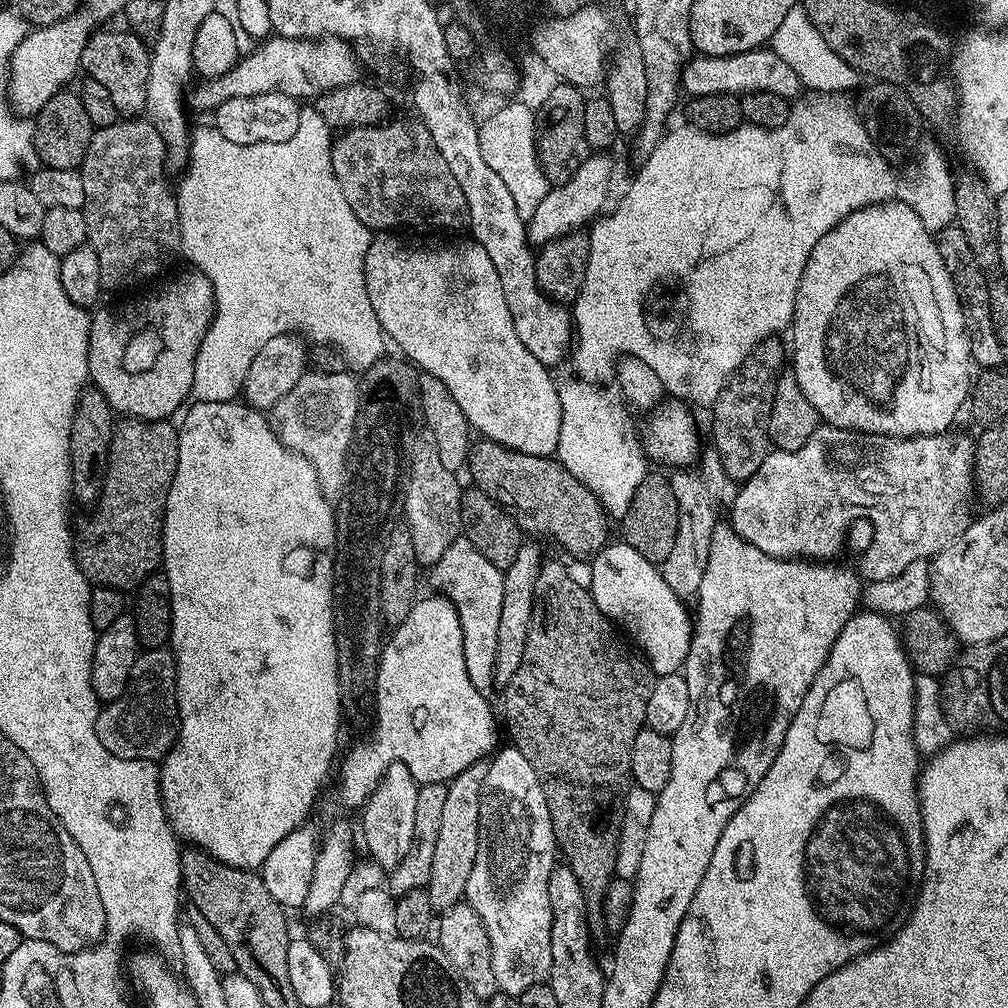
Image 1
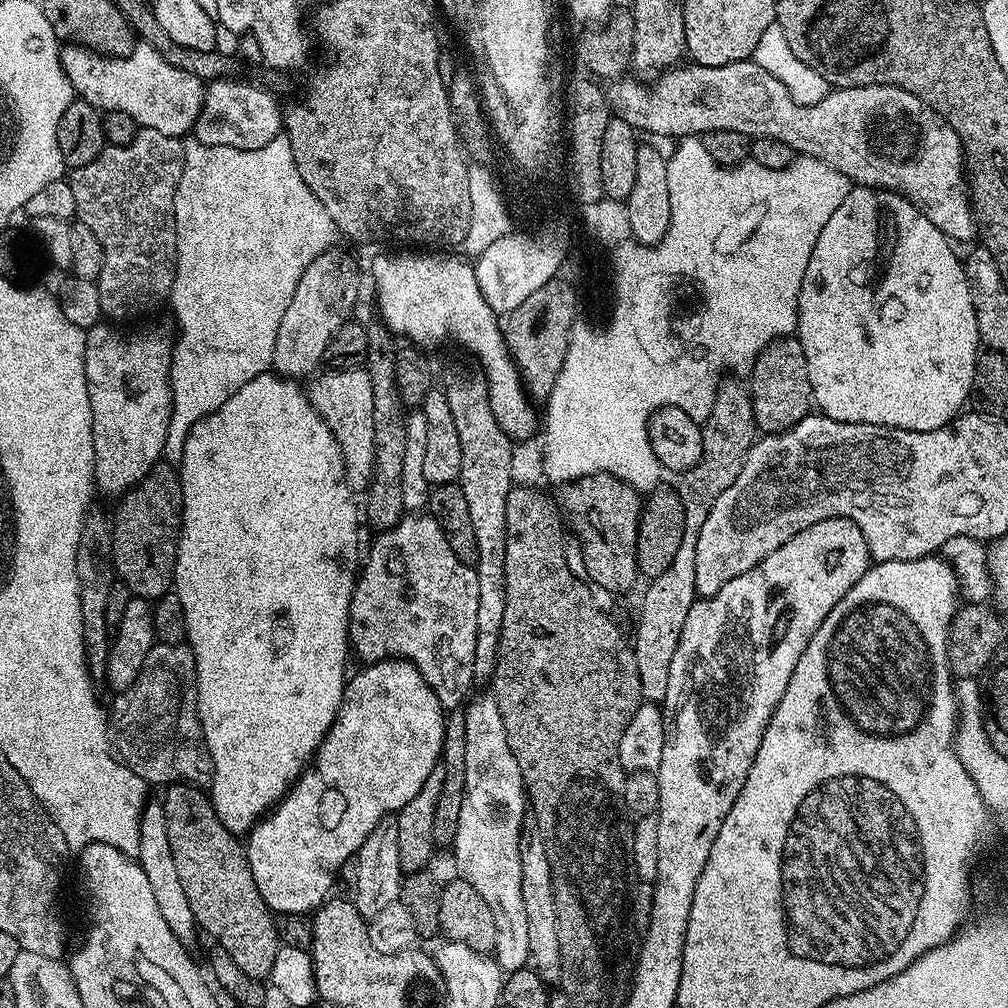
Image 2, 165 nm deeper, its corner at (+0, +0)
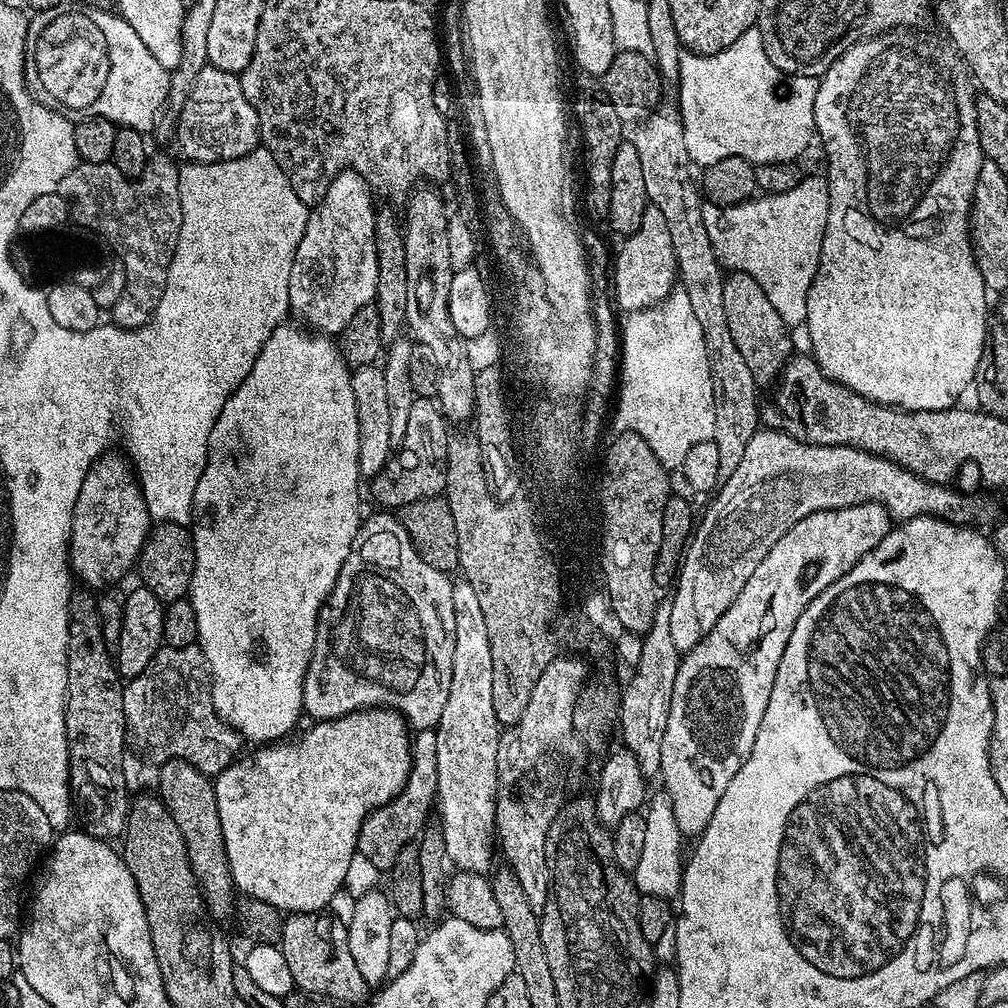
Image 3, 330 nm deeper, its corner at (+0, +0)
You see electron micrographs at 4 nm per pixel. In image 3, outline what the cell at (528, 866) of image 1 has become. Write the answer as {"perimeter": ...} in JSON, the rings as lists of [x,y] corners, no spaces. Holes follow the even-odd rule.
{"perimeter":[[[463,578],[457,579],[453,583],[454,590],[454,614],[456,621],[454,622],[454,670],[450,678],[450,698],[446,698],[446,707],[442,709],[442,718],[435,726],[436,741],[438,742],[438,786],[436,787],[435,807],[440,812],[440,821],[438,827],[445,838],[445,854],[447,859],[451,861],[455,867],[462,872],[479,872],[488,874],[493,871],[492,864],[492,848],[494,852],[494,833],[496,831],[496,787],[498,786],[498,742],[502,726],[498,722],[498,718],[494,714],[494,666],[490,662],[490,638],[486,638],[486,618],[482,618],[482,606],[478,603],[478,594],[474,594],[474,586],[470,586],[470,582]]]}

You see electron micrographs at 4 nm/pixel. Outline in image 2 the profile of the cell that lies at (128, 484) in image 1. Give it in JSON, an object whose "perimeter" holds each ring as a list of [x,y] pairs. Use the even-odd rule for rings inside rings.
{"perimeter":[[[161,462],[119,497],[116,520],[112,524],[112,567],[119,583],[128,587],[133,597],[155,602],[166,595],[176,579],[176,551],[184,514],[184,495],[180,473]]]}

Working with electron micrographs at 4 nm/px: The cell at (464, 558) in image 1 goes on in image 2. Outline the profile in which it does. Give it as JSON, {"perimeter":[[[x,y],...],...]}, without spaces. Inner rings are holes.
{"perimeter":[[[405,514],[400,517],[400,521],[394,527],[383,529],[377,536],[380,537],[373,542],[372,549],[369,552],[367,549],[366,559],[363,561],[364,569],[362,567],[359,569],[356,588],[352,592],[352,601],[348,611],[348,643],[351,651],[355,655],[357,652],[364,664],[377,664],[380,660],[389,658],[412,661],[422,674],[422,678],[426,678],[428,685],[436,691],[436,696],[445,710],[461,707],[469,695],[468,687],[474,684],[472,663],[474,662],[475,635],[478,634],[478,574],[476,569],[473,565],[462,562],[456,557],[446,538],[443,526],[431,514]]]}

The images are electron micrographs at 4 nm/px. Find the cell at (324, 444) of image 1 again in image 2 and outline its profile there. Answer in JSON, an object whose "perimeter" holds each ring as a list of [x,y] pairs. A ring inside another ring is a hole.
{"perimeter":[[[363,367],[324,370],[312,382],[306,388],[308,400],[316,413],[323,418],[324,425],[332,431],[342,450],[344,473],[349,488],[353,493],[363,493],[372,482],[372,471],[376,465],[374,389],[370,386],[370,374]]]}

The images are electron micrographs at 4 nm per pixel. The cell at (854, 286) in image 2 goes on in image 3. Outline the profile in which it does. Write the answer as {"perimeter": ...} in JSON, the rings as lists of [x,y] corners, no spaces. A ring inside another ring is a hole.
{"perimeter":[[[893,30],[859,40],[819,77],[818,94],[814,98],[815,135],[824,143],[824,156],[828,159],[826,179],[830,190],[830,210],[826,218],[826,234],[822,238],[820,265],[806,302],[806,329],[808,340],[812,343],[811,355],[834,382],[862,394],[862,398],[886,404],[889,408],[902,408],[906,412],[937,412],[953,407],[959,401],[956,399],[967,388],[969,391],[973,387],[990,323],[989,293],[978,270],[976,256],[972,253],[970,231],[972,195],[986,157],[978,134],[978,96],[963,55],[957,45],[951,42],[940,44],[938,37],[923,36],[916,31],[920,30]]]}

